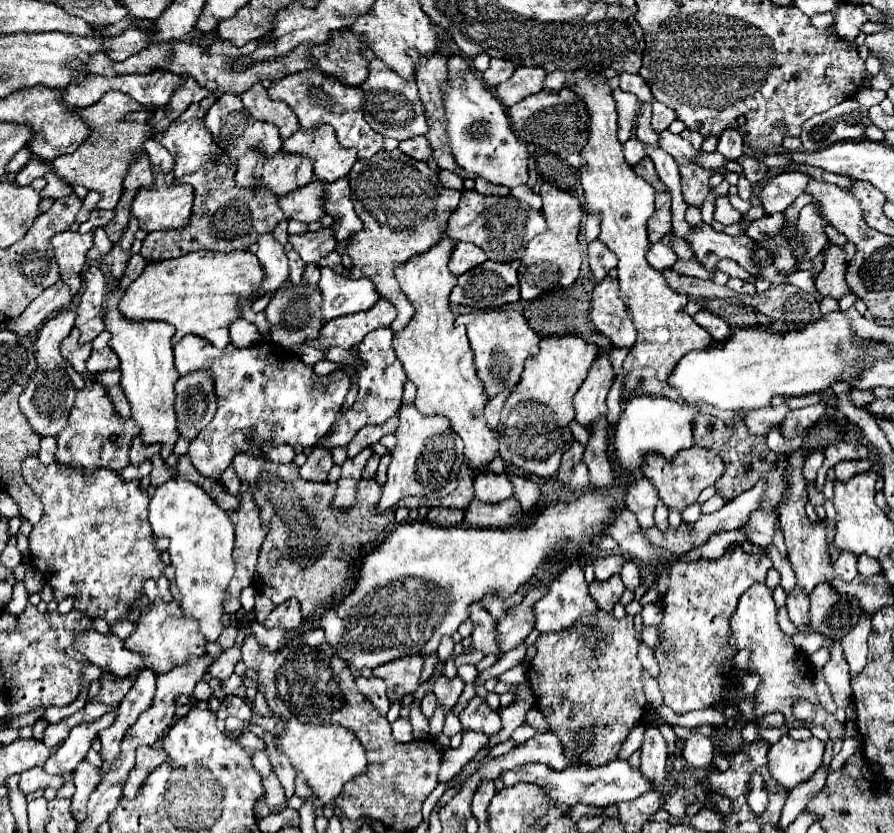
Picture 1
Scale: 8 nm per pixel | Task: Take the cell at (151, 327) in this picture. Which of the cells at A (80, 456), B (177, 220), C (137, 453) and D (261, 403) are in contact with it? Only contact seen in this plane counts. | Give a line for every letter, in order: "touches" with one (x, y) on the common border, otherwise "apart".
A: touches (137, 424)
B: apart
C: touches (150, 444)
D: touches (174, 362)

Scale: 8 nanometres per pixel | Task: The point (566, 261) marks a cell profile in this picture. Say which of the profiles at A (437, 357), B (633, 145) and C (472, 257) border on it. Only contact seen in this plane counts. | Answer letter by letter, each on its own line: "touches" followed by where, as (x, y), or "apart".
A: apart
B: apart
C: apart

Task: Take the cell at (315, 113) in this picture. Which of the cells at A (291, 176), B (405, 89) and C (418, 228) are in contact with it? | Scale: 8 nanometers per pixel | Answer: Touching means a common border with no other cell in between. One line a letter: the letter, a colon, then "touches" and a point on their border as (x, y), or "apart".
A: apart
B: touches (363, 115)
C: touches (371, 157)

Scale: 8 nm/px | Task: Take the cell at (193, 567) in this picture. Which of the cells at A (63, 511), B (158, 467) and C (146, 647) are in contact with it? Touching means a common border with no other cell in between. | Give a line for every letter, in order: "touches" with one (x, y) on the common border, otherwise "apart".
A: touches (148, 520)
B: touches (165, 481)
C: touches (196, 621)

